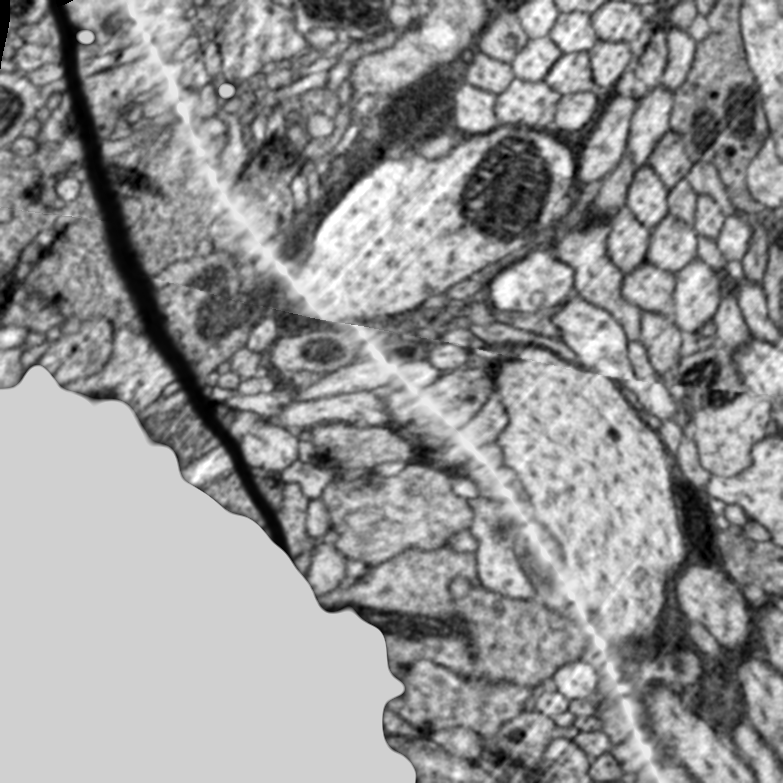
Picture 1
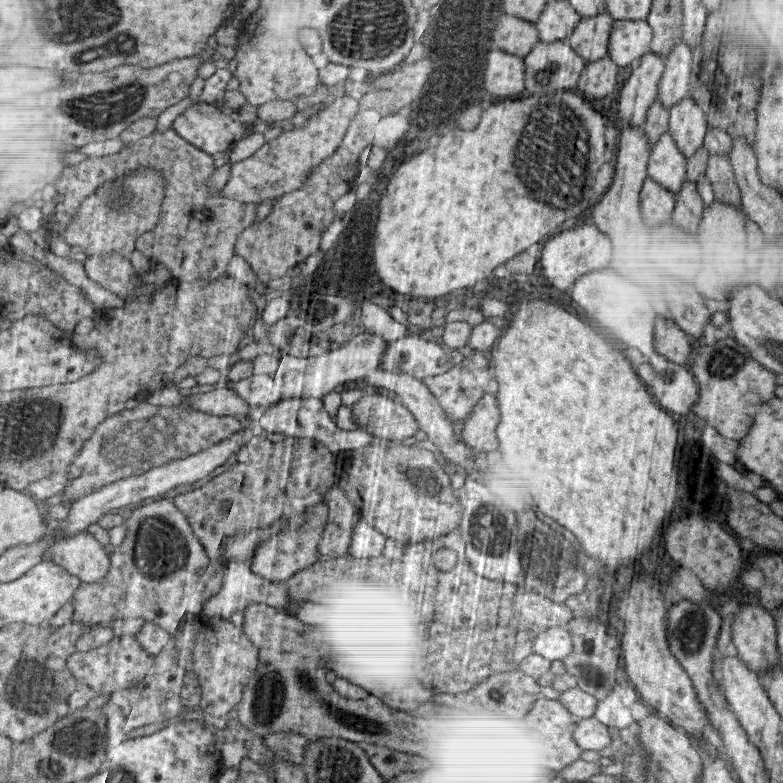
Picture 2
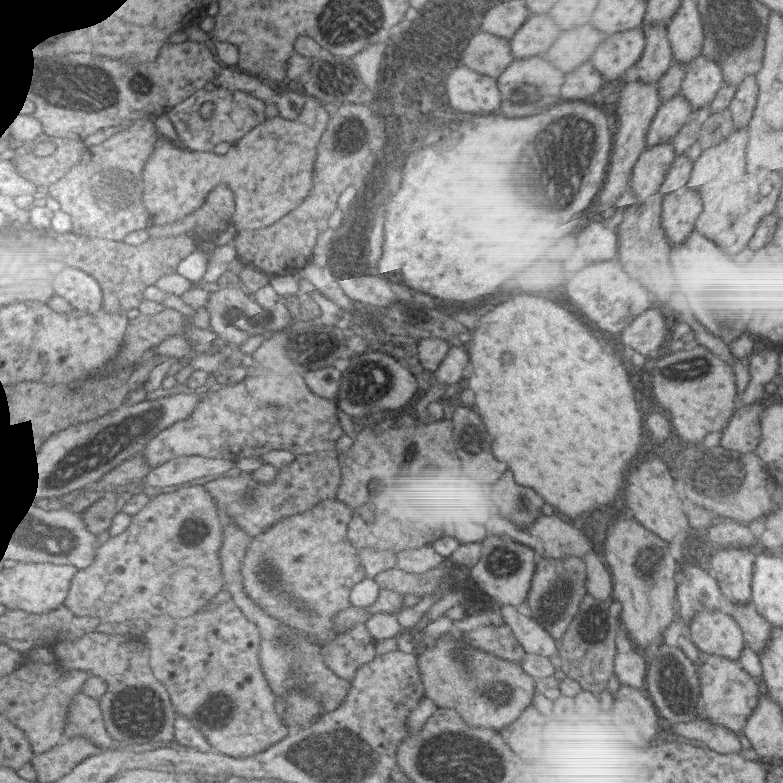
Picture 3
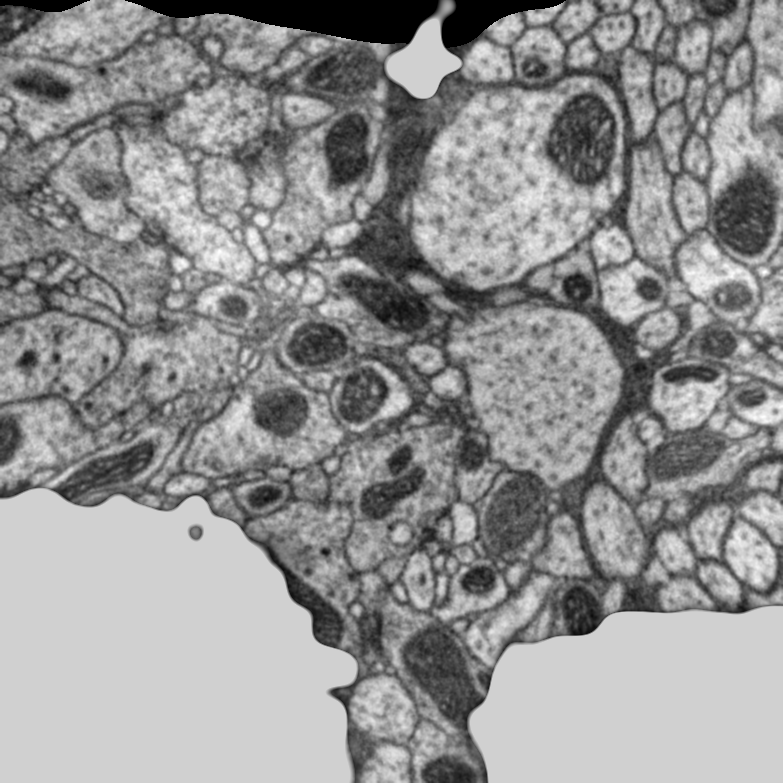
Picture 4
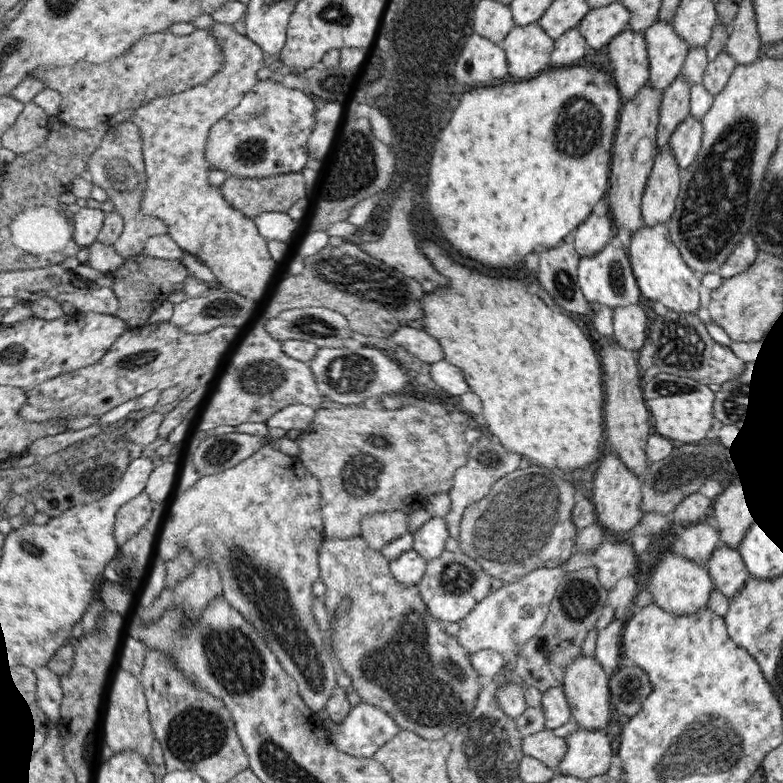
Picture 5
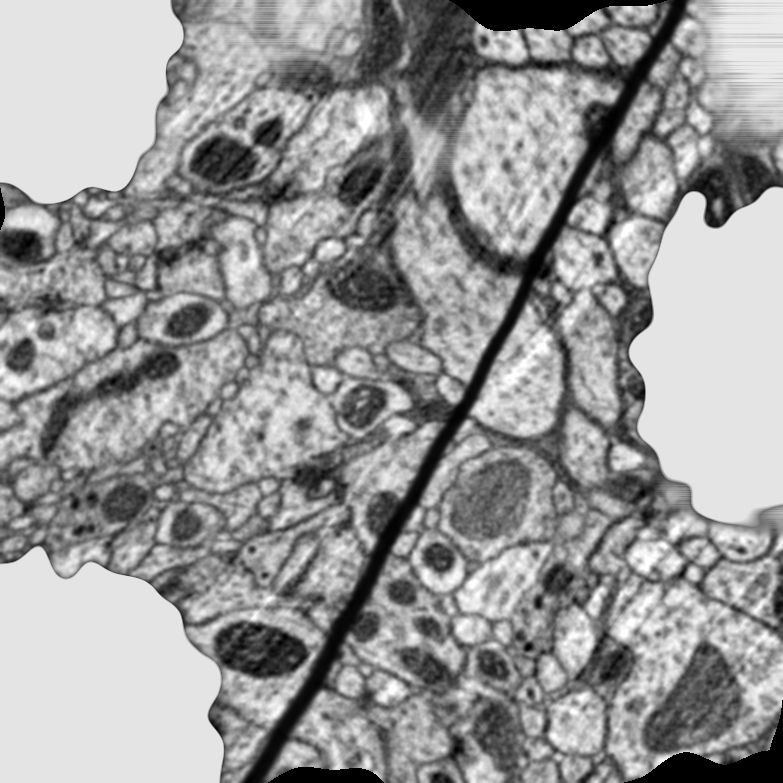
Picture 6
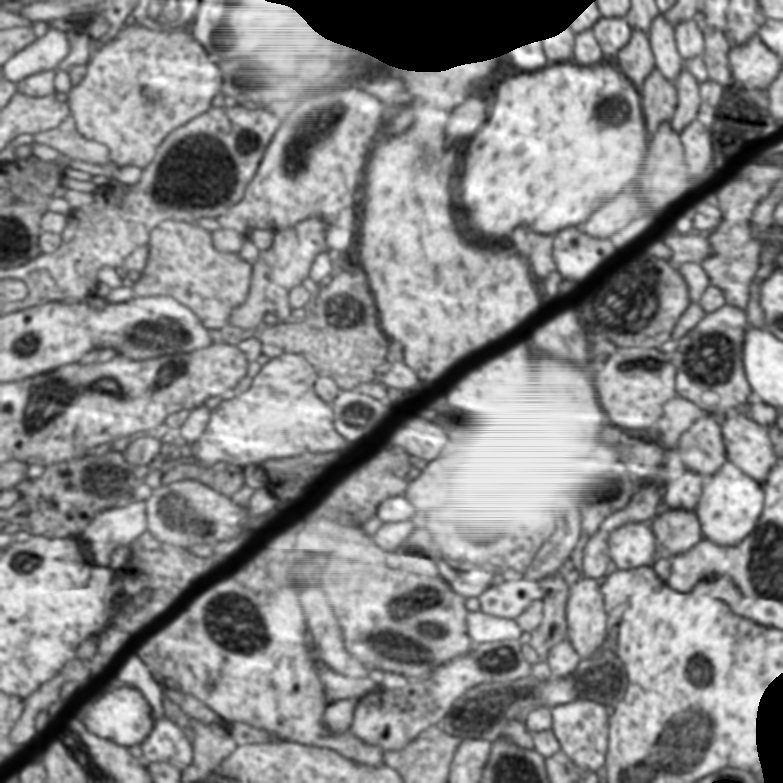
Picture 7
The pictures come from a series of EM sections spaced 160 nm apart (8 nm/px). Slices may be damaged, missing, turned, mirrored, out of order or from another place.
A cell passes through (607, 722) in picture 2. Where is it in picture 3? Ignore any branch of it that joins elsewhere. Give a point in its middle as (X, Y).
(629, 668)

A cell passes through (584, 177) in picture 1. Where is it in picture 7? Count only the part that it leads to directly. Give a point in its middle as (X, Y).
(643, 7)

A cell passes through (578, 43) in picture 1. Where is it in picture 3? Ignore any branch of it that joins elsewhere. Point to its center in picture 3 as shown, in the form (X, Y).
(574, 9)

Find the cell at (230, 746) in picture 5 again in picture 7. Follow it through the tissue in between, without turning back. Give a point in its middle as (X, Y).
(212, 745)

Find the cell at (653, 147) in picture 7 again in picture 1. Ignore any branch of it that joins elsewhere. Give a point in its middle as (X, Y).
(651, 289)

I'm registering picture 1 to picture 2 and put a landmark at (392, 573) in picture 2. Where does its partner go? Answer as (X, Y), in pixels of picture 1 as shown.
(373, 597)

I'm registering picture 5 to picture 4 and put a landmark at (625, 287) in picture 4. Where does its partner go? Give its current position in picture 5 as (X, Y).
(602, 293)

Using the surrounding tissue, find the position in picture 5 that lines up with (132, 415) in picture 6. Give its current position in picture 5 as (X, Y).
(125, 393)

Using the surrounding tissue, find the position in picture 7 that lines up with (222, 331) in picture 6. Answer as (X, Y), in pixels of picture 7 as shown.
(229, 342)

